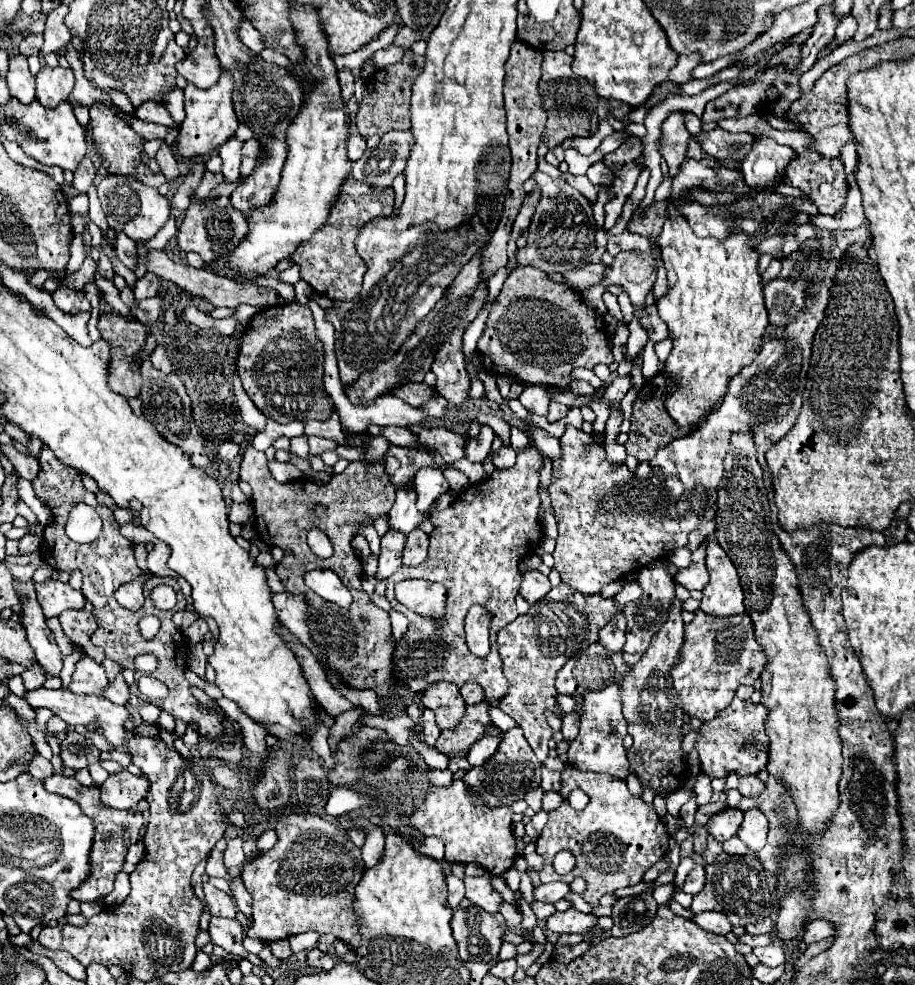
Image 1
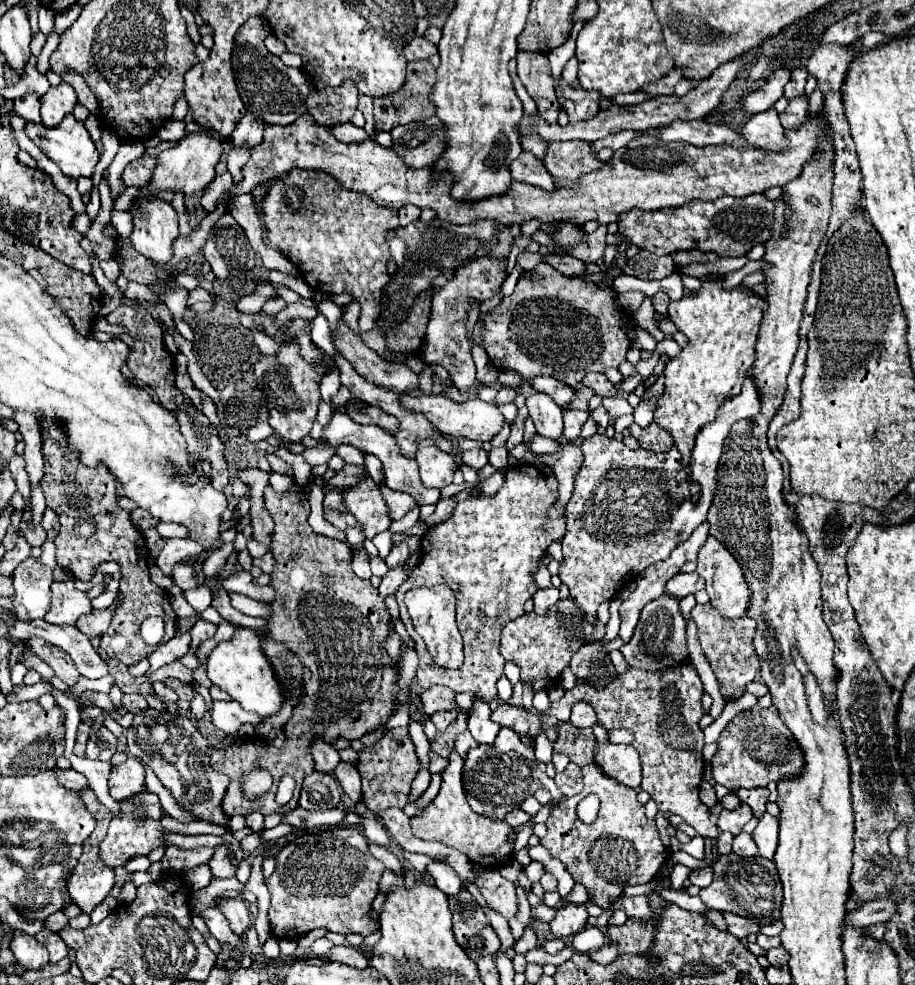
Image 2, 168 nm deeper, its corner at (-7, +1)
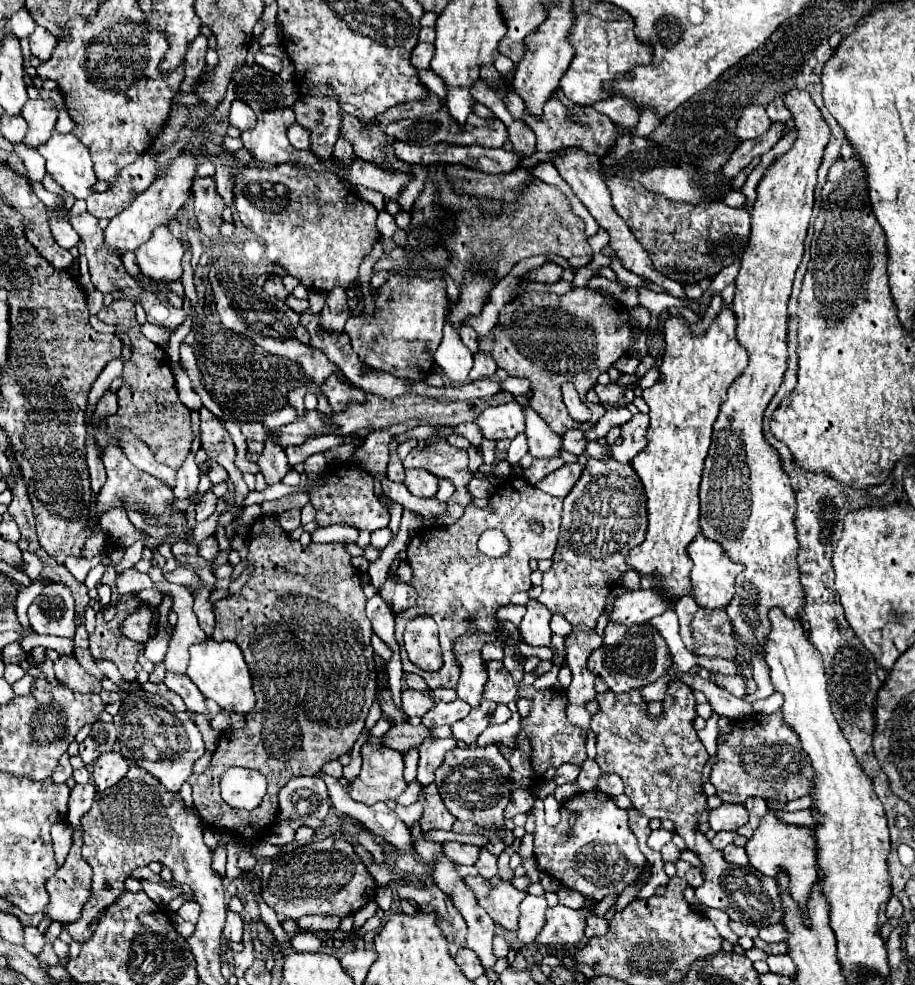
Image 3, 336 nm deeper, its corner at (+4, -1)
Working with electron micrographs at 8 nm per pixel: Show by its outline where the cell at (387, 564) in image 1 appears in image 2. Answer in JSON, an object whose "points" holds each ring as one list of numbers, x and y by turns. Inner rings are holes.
{"points":[[403,566,391,568,391,570,383,576,383,580,381,580,381,584,379,584,379,594,381,594,381,596,395,594,395,590,399,588,399,584,403,584,405,580,407,580,407,572,405,572]]}

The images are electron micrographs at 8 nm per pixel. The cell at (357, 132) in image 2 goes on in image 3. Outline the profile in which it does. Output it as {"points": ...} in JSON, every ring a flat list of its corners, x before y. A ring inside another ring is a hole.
{"points":[[294,122,294,124,290,124,288,126,288,140,292,142,292,146,294,148,306,148,308,150,308,146,310,146,310,142,308,142,308,130,304,130,298,122]]}

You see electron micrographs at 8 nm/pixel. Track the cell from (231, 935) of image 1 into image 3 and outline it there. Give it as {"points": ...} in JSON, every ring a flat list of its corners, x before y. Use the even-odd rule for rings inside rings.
{"points":[[184,902,184,904,178,908,176,914,178,914,180,918,196,924,196,922,198,922,198,914,200,914,200,906,198,906,198,902]]}

